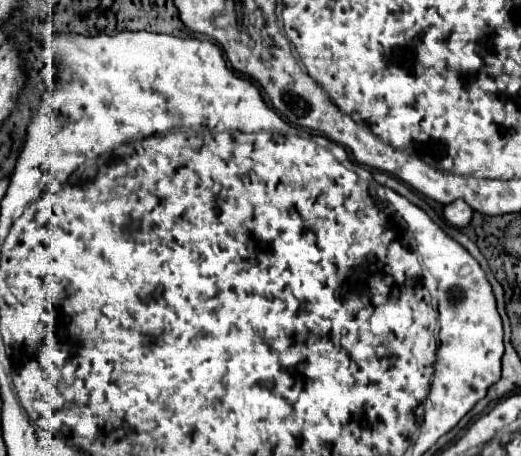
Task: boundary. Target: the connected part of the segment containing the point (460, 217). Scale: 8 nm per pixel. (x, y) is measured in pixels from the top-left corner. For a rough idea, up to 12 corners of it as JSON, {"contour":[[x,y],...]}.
{"contour":[[461,199],[443,207],[455,227],[469,225],[473,209]]}

